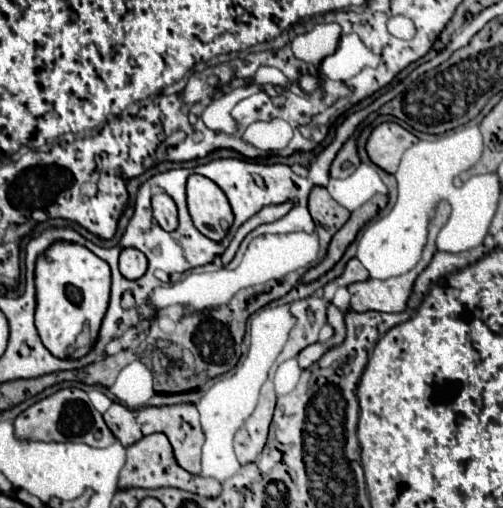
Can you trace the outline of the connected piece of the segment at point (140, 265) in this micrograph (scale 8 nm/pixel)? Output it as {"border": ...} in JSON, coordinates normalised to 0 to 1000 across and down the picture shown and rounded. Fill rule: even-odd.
{"border":[[[245,488],[237,504],[237,531],[249,547],[272,551],[288,539],[292,531],[292,508],[280,492],[272,488]]]}

